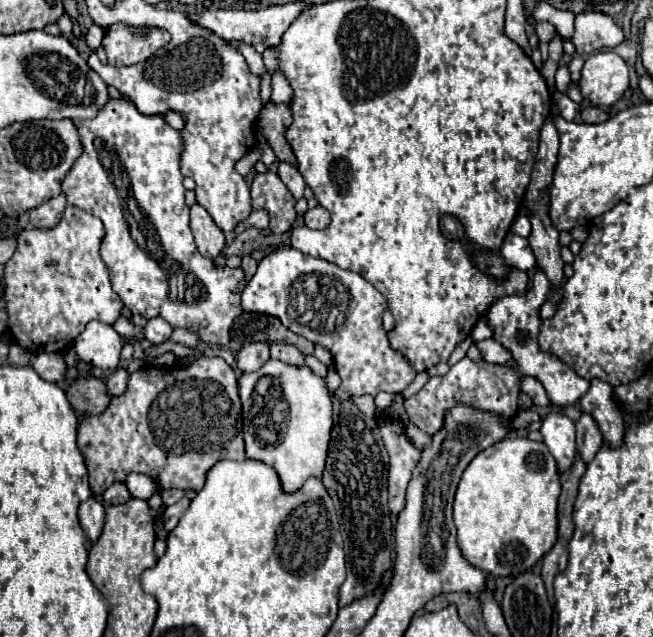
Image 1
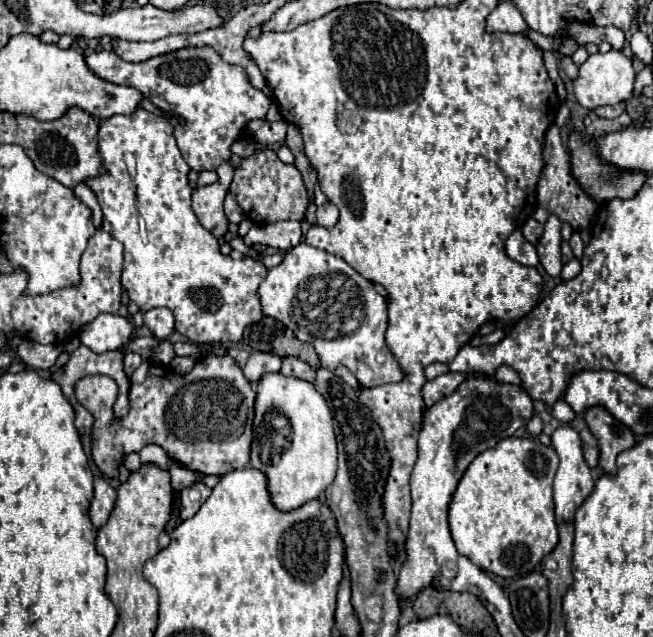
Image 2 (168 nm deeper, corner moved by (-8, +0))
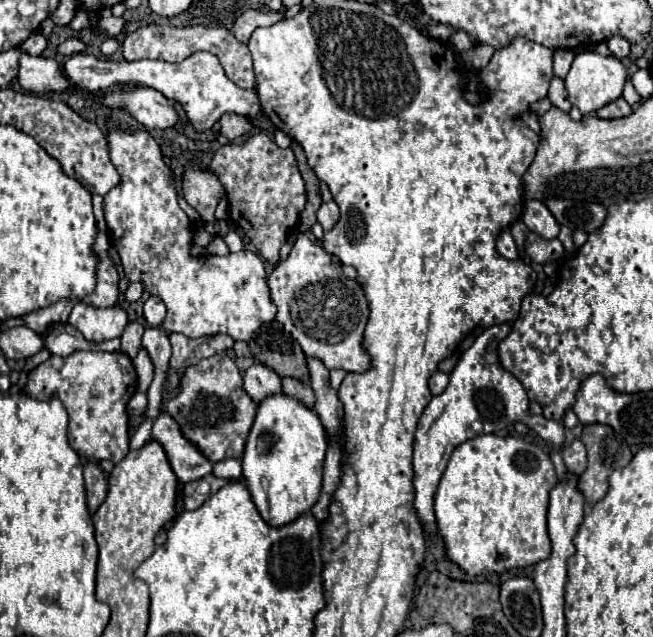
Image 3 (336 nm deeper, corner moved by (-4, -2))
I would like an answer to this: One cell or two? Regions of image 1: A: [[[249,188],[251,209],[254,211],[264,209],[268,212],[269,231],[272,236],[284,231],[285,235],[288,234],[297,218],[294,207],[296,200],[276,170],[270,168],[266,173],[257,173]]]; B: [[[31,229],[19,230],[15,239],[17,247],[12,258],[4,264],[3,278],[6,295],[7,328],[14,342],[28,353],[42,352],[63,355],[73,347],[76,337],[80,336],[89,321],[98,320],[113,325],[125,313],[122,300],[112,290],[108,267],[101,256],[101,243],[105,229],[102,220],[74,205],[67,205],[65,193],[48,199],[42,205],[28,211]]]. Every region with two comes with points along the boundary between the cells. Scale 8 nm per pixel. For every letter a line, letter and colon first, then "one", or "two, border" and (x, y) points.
A: one
B: two, border (67, 205), (55, 226), (52, 228), (35, 229)

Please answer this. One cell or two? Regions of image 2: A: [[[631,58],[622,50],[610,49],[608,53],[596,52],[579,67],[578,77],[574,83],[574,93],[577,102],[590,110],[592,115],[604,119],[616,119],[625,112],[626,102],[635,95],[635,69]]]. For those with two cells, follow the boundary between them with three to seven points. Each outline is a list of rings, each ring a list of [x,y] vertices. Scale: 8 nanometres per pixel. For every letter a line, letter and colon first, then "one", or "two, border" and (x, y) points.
A: two, border (625, 103), (620, 101), (615, 104), (600, 105), (590, 111)

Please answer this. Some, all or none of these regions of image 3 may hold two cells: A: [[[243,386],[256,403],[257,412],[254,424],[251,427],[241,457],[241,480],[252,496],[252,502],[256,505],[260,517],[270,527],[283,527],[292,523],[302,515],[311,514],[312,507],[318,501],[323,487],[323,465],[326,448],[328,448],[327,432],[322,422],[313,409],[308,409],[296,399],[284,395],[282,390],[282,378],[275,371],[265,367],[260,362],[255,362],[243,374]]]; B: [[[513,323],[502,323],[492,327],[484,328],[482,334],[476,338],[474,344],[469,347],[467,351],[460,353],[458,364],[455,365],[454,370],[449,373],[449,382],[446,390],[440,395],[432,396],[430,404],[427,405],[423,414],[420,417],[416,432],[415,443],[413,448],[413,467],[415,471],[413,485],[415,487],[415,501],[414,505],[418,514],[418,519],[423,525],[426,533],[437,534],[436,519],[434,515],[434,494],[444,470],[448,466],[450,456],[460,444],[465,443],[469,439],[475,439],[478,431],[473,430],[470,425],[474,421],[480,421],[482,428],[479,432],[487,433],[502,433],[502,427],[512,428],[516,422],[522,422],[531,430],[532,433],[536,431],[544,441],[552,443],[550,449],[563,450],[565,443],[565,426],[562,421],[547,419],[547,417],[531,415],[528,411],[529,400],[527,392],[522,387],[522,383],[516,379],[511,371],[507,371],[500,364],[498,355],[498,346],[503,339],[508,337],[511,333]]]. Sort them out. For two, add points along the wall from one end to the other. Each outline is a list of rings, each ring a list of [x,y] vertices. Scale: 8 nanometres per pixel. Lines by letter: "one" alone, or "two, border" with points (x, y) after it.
A: two, border (283, 392), (266, 396), (256, 405)
B: one

